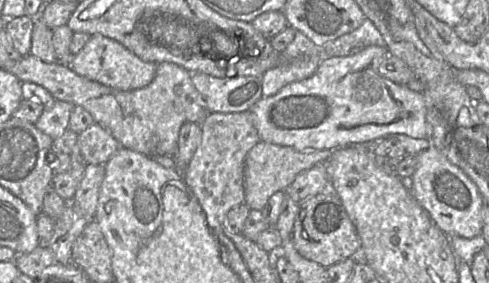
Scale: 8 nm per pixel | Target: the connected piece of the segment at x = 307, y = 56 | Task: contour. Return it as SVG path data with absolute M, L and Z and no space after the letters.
M296 31L293 41L281 52L281 64L262 75L262 96L271 97L286 85L311 77L324 60L322 47L317 47L304 34Z

